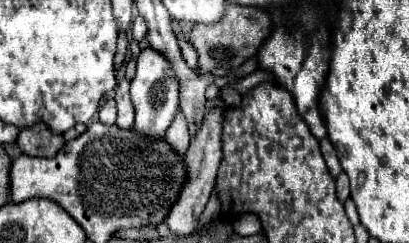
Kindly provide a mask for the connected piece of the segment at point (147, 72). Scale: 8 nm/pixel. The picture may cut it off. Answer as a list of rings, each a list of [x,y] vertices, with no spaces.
[[[150,46],[142,48],[142,52],[138,54],[138,70],[132,80],[130,94],[132,94],[132,102],[136,108],[134,130],[138,130],[140,134],[148,134],[152,138],[164,136],[178,110],[178,78],[172,70],[170,60],[162,52]]]

